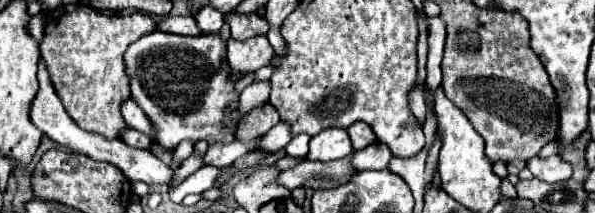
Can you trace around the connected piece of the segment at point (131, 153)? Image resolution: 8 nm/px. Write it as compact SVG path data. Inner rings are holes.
M40 59L38 65L38 83L40 83L40 91L34 99L34 107L30 111L30 117L34 121L34 125L38 125L38 129L42 129L44 135L48 135L52 141L60 143L62 147L68 147L70 151L76 153L84 153L90 155L98 161L106 161L118 169L122 169L122 173L126 173L126 177L130 177L130 181L144 181L148 185L170 185L174 181L174 169L170 165L166 165L164 161L160 161L156 155L152 155L148 149L136 149L136 147L128 147L126 143L118 141L118 139L106 139L106 137L98 137L98 133L92 131L84 131L80 129L64 111L64 105L60 103L54 85L50 81L50 73L44 65L44 61Z

